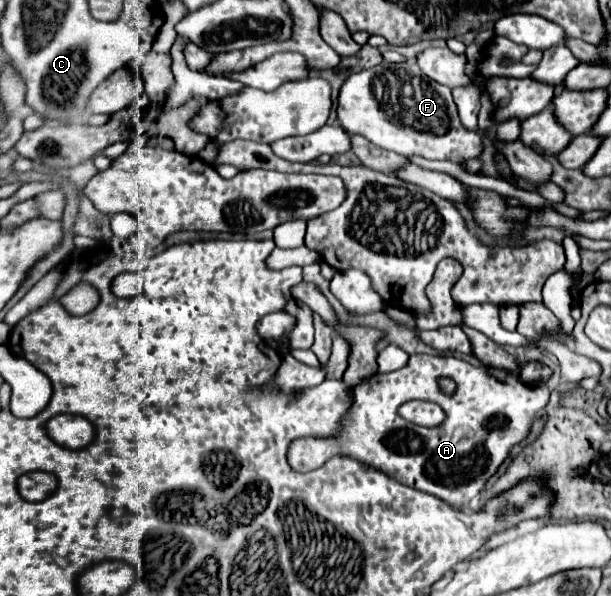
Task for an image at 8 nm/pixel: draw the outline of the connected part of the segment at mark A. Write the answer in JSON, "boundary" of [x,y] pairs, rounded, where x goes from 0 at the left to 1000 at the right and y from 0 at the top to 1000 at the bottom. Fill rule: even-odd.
{"boundary":[[[674,594],[668,611],[648,624],[615,628],[606,638],[589,641],[579,651],[579,678],[576,688],[560,705],[560,725],[550,735],[491,735],[481,738],[471,755],[471,775],[488,792],[504,792],[524,785],[547,762],[576,765],[602,782],[612,782],[651,809],[681,819],[687,826],[700,826],[740,849],[763,849],[773,836],[786,829],[795,805],[815,789],[815,782],[828,772],[831,758],[841,745],[854,742],[867,725],[871,701],[897,678],[900,654],[894,648],[871,651],[858,644],[845,628],[825,624],[805,614],[773,614],[743,597],[700,597],[700,594]],[[730,631],[746,641],[743,661],[727,661],[717,648],[717,638]],[[671,671],[710,674],[730,691],[730,705],[714,718],[681,715],[661,705],[651,695],[651,685]]]}

